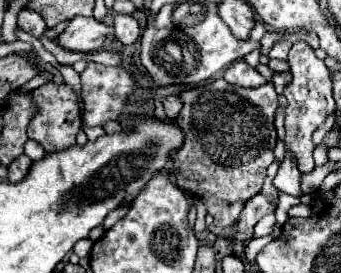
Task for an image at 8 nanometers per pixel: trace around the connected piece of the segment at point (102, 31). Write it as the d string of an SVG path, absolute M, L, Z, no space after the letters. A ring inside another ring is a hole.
M75 16L65 32L59 36L57 44L73 52L95 52L103 46L109 36L109 26L95 18Z

